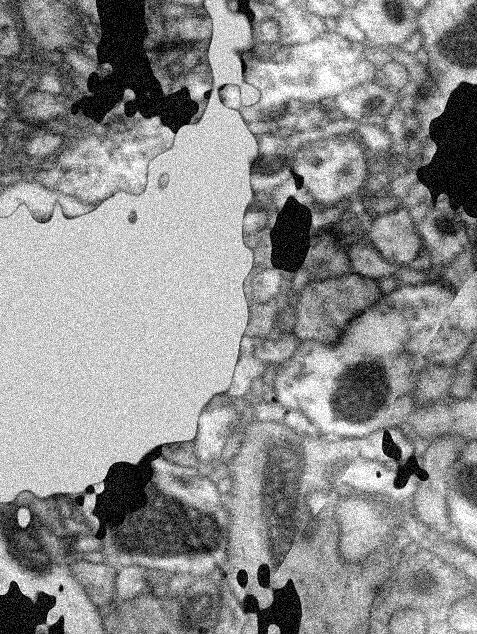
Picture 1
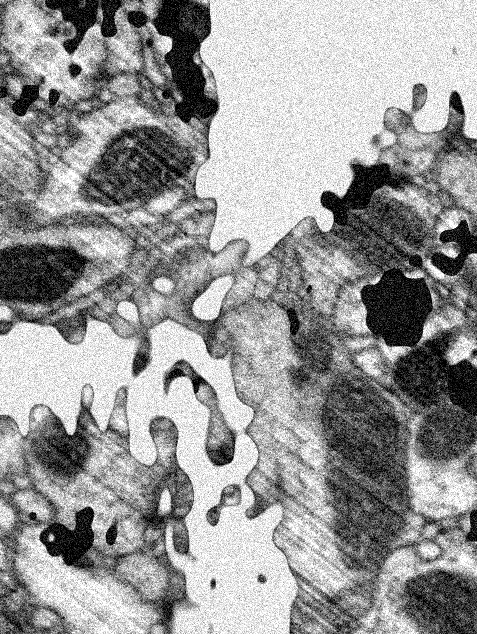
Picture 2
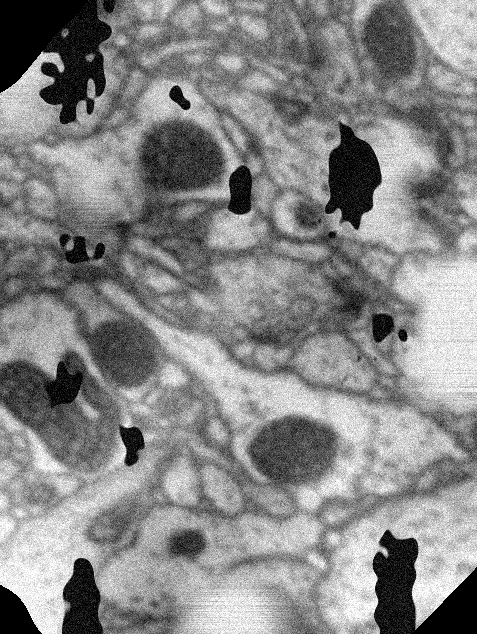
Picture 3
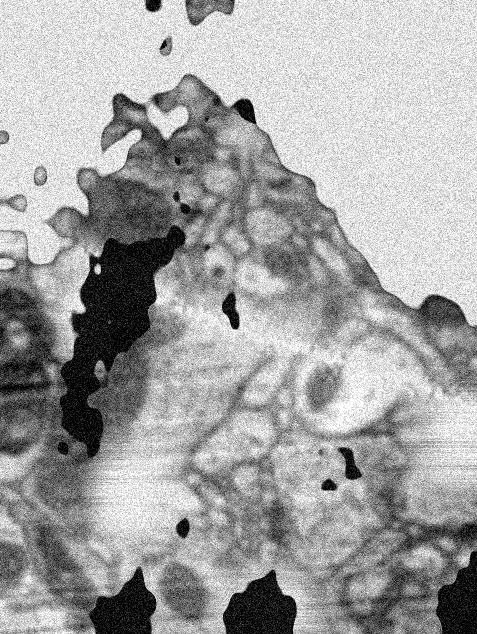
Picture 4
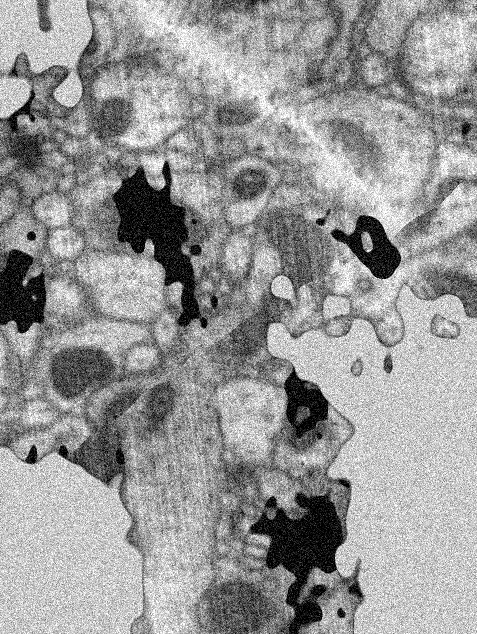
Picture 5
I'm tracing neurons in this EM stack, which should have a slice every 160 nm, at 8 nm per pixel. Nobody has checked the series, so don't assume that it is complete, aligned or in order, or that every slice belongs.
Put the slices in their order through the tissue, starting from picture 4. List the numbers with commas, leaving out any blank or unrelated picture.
4, 2, 5, 1, 3

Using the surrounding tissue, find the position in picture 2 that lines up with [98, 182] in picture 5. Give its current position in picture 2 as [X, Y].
[394, 195]

